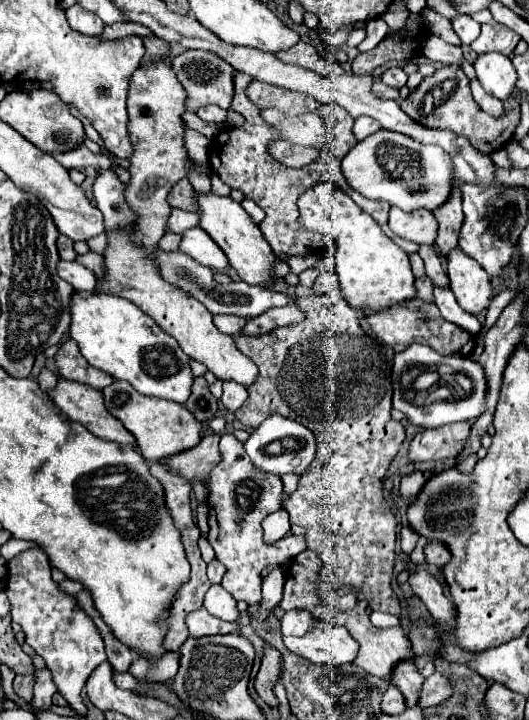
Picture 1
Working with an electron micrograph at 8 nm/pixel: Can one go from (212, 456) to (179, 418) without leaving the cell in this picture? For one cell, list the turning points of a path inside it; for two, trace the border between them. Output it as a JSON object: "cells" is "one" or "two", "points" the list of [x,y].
{"cells":"two","points":[[161,462],[161,460],[168,457],[173,457],[178,453],[193,449],[203,439],[203,436]]}

